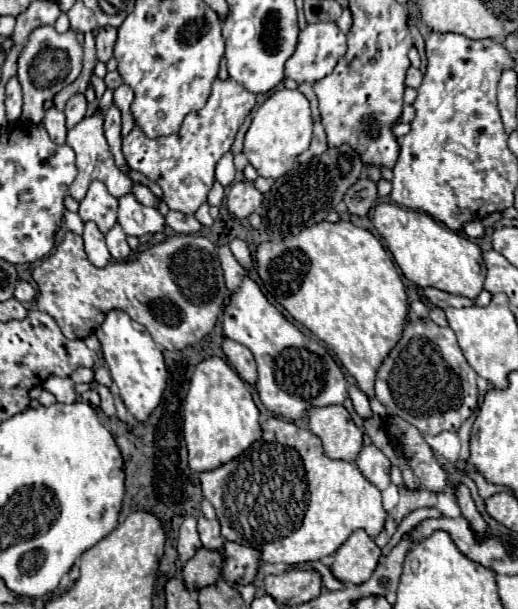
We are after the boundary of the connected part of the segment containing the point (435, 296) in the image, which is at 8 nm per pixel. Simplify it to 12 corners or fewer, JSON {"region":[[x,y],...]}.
{"region":[[436,288],[418,292],[436,308],[472,306],[468,298],[452,296]]}

